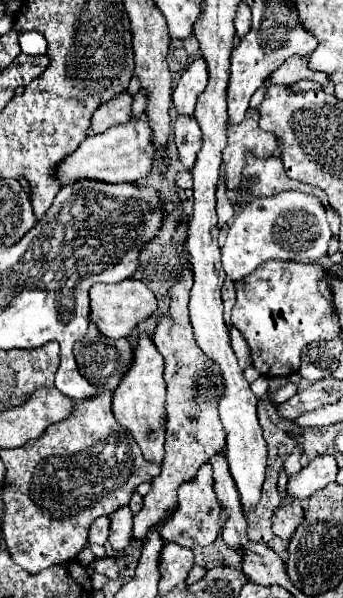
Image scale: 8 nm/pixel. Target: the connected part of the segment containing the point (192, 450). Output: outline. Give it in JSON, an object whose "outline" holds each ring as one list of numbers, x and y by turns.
{"outline":[[186,259,182,263,182,279,170,289,170,309,164,317,158,319,156,331,152,341,156,349,162,353,166,361,164,379,166,379,166,457,162,461,162,473,152,481,152,491,144,497,144,507,134,515,134,537,144,539,146,533,162,523,178,505,176,489,192,479,200,466,212,455,224,449,226,443,226,429,218,419,218,399,222,397,222,375,218,375,218,367,202,355,202,349,194,341,190,315,188,315,188,301,190,301,190,287,192,275,190,265]]}

